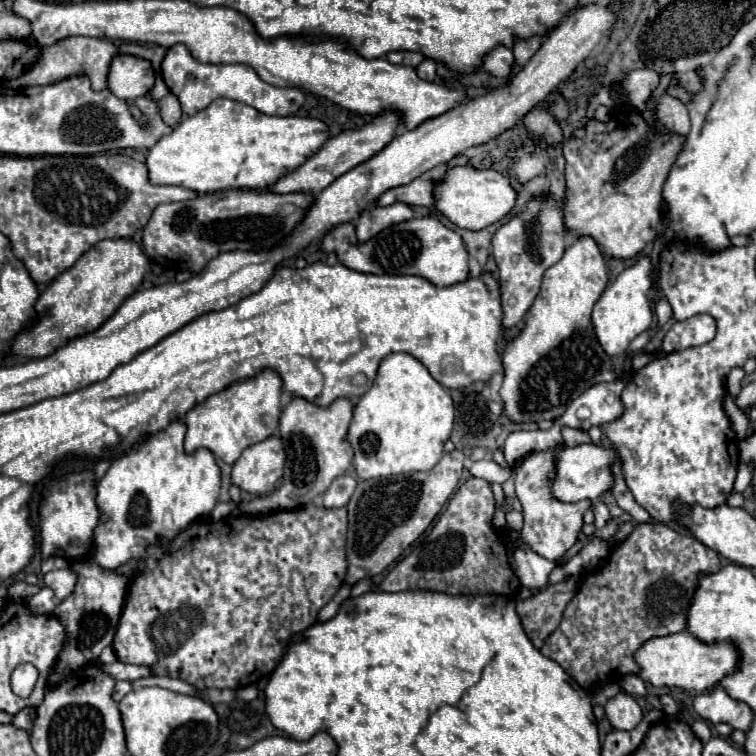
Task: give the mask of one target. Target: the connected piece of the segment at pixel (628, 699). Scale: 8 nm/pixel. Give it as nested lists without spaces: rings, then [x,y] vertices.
[[[616,694],[612,700],[608,700],[604,710],[608,722],[616,730],[634,730],[642,720],[642,710],[630,694]]]

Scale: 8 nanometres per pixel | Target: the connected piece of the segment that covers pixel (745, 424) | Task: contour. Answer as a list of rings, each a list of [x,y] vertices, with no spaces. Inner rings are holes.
[[[730,394],[724,396],[724,412],[732,424],[732,430],[736,432],[738,438],[746,438],[750,434],[750,420],[746,416],[744,410],[740,410],[736,404],[734,404],[734,398]]]

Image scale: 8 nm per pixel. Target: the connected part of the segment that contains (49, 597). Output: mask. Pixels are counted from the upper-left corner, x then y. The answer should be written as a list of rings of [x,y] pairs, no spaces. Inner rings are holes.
[[[42,588],[38,594],[34,594],[28,600],[28,608],[32,614],[52,614],[54,606],[56,606],[56,600],[54,600],[54,592],[50,588]]]

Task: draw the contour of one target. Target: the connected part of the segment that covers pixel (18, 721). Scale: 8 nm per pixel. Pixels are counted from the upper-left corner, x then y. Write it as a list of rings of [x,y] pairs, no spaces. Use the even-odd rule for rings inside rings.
[[[24,708],[24,710],[20,710],[20,712],[14,716],[14,720],[12,720],[12,724],[14,724],[16,728],[22,728],[22,730],[26,730],[26,732],[32,730],[32,722],[34,722],[34,708]]]

